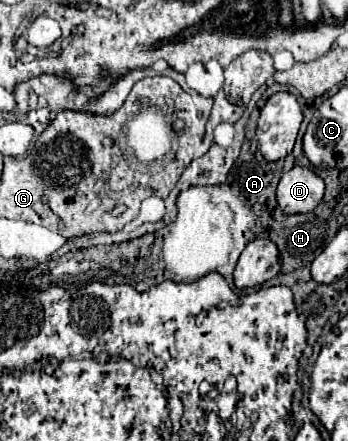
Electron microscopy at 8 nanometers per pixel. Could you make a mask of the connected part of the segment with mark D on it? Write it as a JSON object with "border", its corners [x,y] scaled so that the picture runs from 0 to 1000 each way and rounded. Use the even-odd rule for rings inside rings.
{"border":[[[842,376],[796,422],[796,463],[819,485],[871,485],[911,472],[928,454],[928,408],[876,376]]]}

